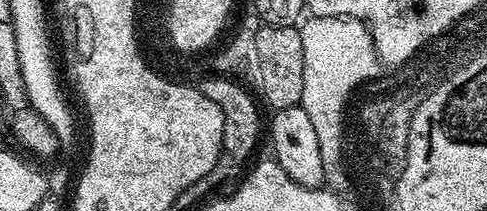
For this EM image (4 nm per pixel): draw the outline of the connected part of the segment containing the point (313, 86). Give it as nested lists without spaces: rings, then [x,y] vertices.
[[[309,16],[299,26],[299,30],[303,51],[300,105],[309,116],[317,134],[324,185],[331,191],[342,193],[349,190],[352,184],[350,177],[336,165],[340,151],[340,109],[346,93],[354,87],[354,83],[374,73],[374,63],[378,57],[376,48],[373,46],[372,36],[368,33],[368,26],[362,21]]]

